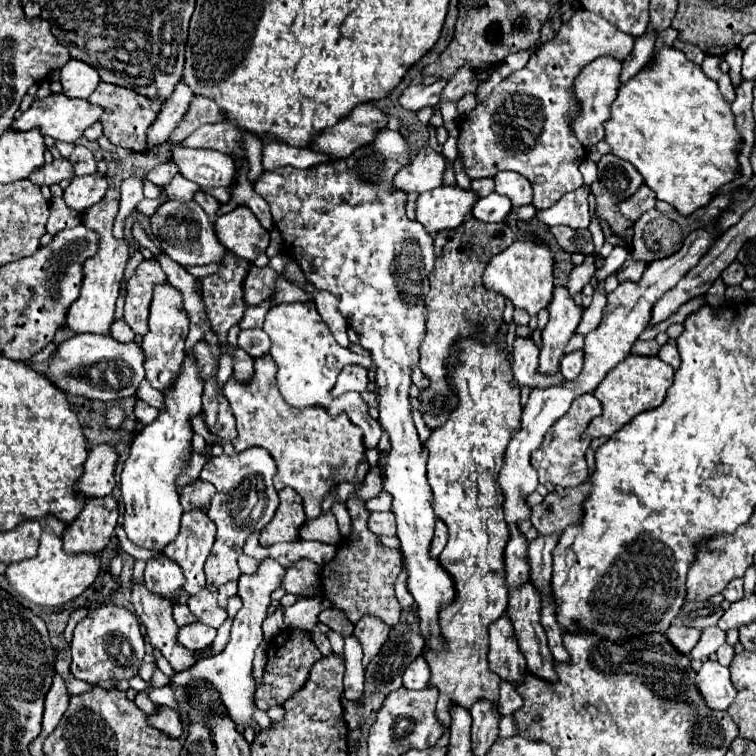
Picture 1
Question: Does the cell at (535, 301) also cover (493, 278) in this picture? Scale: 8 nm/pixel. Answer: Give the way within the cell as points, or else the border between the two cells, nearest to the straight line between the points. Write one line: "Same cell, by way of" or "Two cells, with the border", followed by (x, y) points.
Same cell, by way of (517, 283)

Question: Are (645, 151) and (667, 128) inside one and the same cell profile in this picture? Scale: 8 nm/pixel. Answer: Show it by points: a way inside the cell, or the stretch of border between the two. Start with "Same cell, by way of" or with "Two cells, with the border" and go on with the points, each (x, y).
Same cell, by way of (656, 141)

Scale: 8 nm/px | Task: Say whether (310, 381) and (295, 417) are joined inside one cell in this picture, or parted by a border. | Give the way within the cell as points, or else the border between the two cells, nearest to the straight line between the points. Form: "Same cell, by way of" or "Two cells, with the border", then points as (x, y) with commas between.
Two cells, with the border (269, 353), (277, 367), (276, 381), (279, 392), (291, 408), (320, 406), (328, 412), (331, 418), (346, 414), (352, 423)

